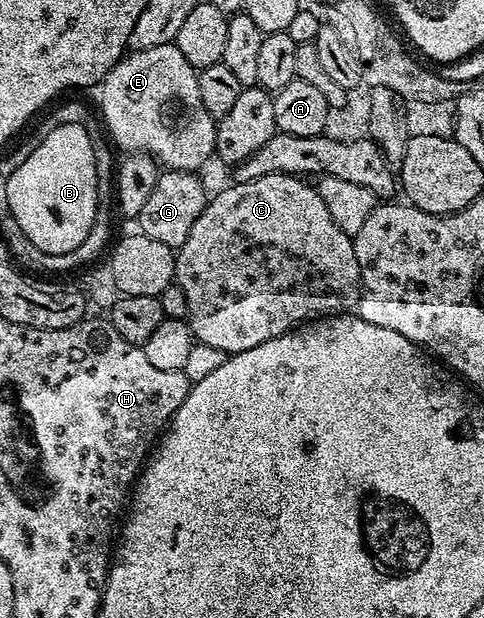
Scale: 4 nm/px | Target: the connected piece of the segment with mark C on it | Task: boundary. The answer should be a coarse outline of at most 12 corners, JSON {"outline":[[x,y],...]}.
{"outline":[[293,173],[230,183],[176,250],[197,344],[346,315],[351,234]]}

